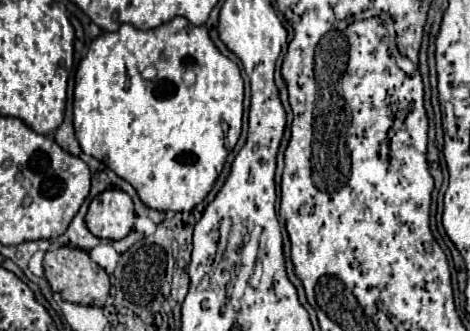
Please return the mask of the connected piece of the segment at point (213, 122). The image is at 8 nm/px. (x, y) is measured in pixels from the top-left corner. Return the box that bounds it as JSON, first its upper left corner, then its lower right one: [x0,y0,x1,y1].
[73,16,243,212]

